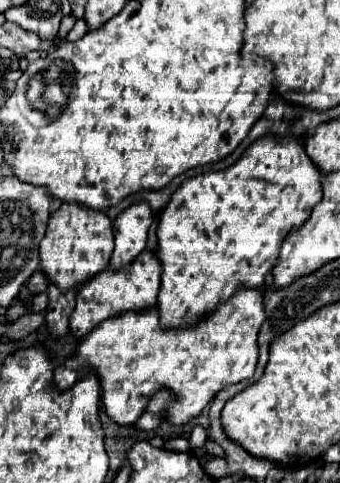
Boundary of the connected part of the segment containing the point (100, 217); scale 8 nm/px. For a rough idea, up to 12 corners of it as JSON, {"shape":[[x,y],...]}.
{"shape":[[62,204],[40,242],[40,268],[80,286],[110,264],[106,212]]}

